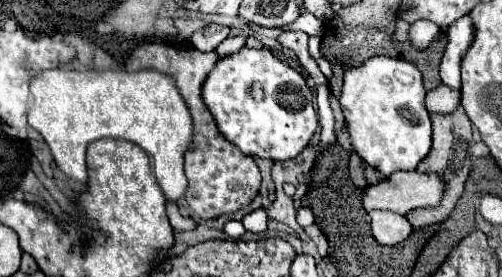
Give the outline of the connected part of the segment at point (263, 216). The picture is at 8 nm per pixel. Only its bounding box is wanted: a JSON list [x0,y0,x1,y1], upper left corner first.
[243,209,267,233]

